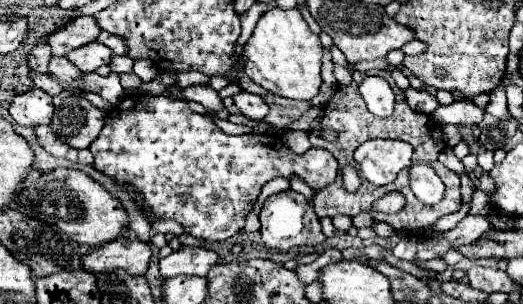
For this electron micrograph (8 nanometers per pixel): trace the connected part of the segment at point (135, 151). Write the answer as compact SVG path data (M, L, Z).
M126 95L108 115L100 131L100 137L88 147L94 155L94 167L110 175L112 179L136 187L144 195L144 205L160 219L178 221L186 233L206 239L224 241L236 235L244 227L244 217L256 203L260 189L274 177L302 177L310 188L317 191L334 182L338 163L326 149L308 149L302 155L290 151L278 135L244 133L228 135L216 123L212 115L200 115L188 107L188 101L168 95Z

